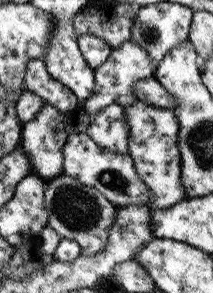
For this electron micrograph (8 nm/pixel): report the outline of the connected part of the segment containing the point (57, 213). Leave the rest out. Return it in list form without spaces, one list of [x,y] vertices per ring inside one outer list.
[[[61,174],[46,182],[45,210],[49,213],[47,226],[55,229],[61,239],[78,243],[81,255],[94,255],[103,251],[117,207],[111,204],[94,187],[79,183],[74,177]]]

